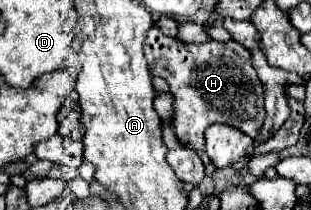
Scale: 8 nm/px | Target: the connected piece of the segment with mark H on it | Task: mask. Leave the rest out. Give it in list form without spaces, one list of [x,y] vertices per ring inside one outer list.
[[[154,24],[148,30],[144,50],[152,74],[168,82],[170,94],[176,100],[172,124],[180,144],[188,146],[190,150],[204,150],[204,130],[216,122],[234,126],[254,140],[260,136],[266,116],[264,84],[252,66],[252,52],[246,46],[236,40],[184,44],[178,38],[164,36]]]

